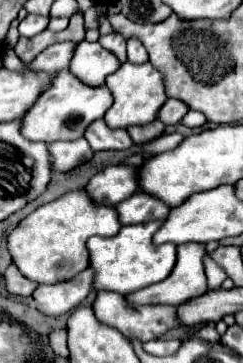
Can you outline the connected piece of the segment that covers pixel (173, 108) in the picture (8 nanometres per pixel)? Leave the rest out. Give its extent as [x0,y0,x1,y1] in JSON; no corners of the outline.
[159,99,189,125]

